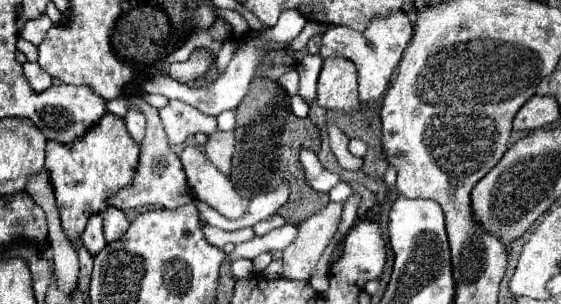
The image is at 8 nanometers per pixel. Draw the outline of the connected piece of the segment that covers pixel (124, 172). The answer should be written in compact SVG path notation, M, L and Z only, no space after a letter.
M106 114L96 126L92 126L80 140L74 140L70 146L48 142L44 168L54 186L62 230L74 244L82 238L88 218L106 210L110 206L110 196L116 196L122 188L132 184L138 168L138 148L132 144L132 138L124 128L124 120Z

